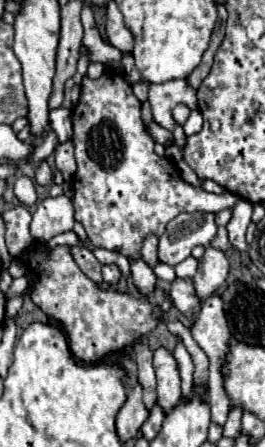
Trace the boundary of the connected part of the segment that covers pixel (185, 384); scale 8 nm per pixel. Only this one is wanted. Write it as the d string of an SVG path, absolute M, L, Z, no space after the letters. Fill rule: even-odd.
M178 339L176 347L174 347L174 357L178 361L178 369L180 369L180 377L182 377L182 393L184 397L190 395L190 385L192 385L192 373L194 373L194 363L190 353L186 351L184 343Z

